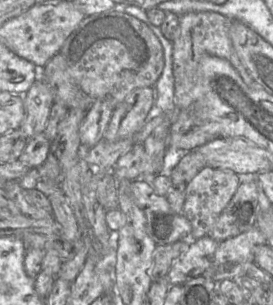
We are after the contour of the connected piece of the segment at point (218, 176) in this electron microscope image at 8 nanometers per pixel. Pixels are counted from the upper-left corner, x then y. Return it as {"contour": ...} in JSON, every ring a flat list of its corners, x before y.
{"contour":[[205,167,187,183,182,213,191,223,188,240,208,235,241,184,234,172]]}

